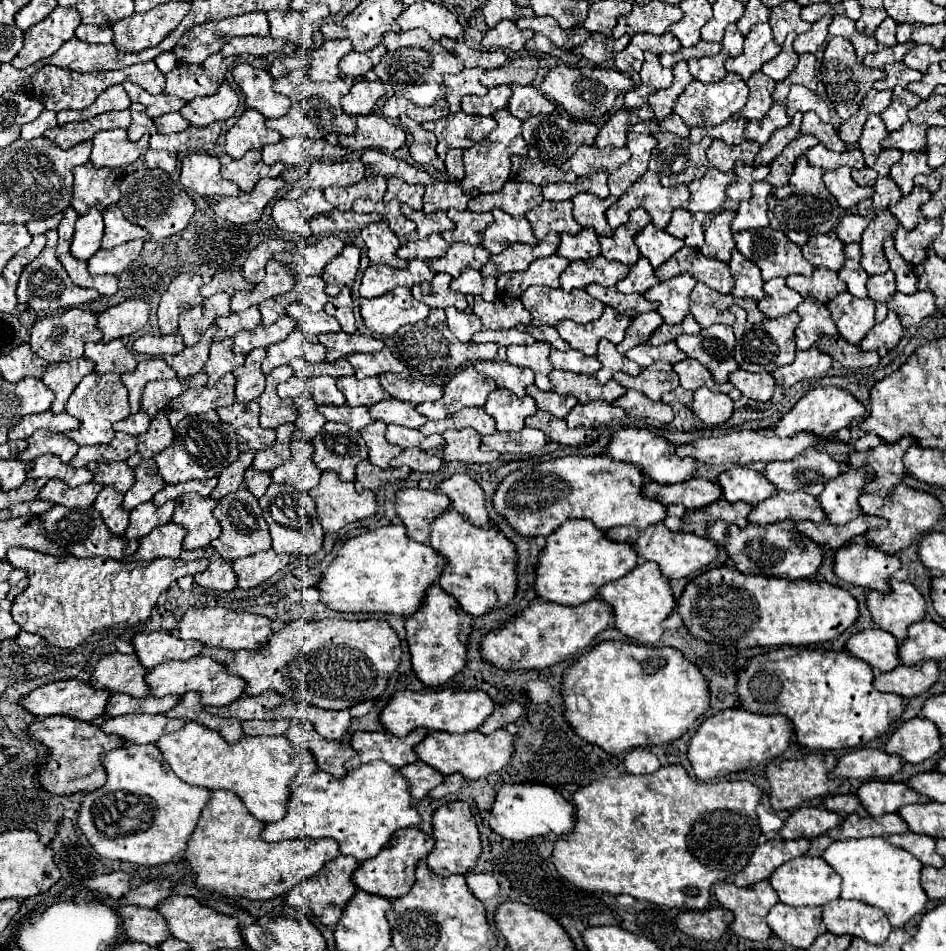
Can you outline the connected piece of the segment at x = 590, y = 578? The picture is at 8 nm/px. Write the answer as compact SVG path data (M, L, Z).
M566 520L546 538L544 550L538 554L534 592L562 606L580 606L598 596L600 586L626 576L638 564L638 554L630 544L606 540L604 532L590 520Z

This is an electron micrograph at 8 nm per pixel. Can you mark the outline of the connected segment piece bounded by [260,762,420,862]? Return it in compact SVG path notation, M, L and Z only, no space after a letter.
M370 762L350 770L344 778L316 772L310 780L294 777L288 798L288 812L280 822L266 824L260 838L280 842L294 838L334 838L340 854L350 854L364 862L376 856L398 828L418 826L420 814L408 792L408 782L386 762Z

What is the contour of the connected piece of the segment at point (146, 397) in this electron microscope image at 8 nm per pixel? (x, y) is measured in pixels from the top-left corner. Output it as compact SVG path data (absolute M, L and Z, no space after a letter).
M198 372L192 378L172 378L172 380L154 380L150 384L146 384L144 392L142 392L142 410L146 410L146 414L150 418L154 418L174 396L178 396L178 392L182 394L188 388L198 388L198 386L206 386L208 376L206 372Z

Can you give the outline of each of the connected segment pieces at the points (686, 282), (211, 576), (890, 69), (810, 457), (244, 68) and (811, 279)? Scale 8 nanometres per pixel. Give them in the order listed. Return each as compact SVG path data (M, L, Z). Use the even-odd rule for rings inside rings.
M690 274L664 280L650 288L644 298L658 304L658 312L666 324L678 324L688 316L688 300L696 280Z
M212 560L210 566L194 574L194 582L202 588L212 588L212 590L234 590L236 588L236 574L232 570L232 564L226 560Z
M898 62L898 64L886 64L884 72L886 72L886 78L874 82L874 88L876 88L876 90L892 90L894 86L906 88L910 82L922 78L920 72L906 68L902 62Z
M808 448L788 462L770 462L762 472L762 476L778 490L804 490L812 496L818 496L824 484L838 474L840 464L826 452L816 452L814 448Z
M238 64L232 76L244 92L248 108L262 112L266 118L278 118L290 110L290 100L272 90L274 78L268 72L250 64Z
M816 268L812 272L812 276L792 274L786 278L786 286L796 290L798 294L802 294L804 298L814 296L822 304L828 304L840 292L846 292L846 284L838 278L838 274L832 270L826 270L826 268Z

